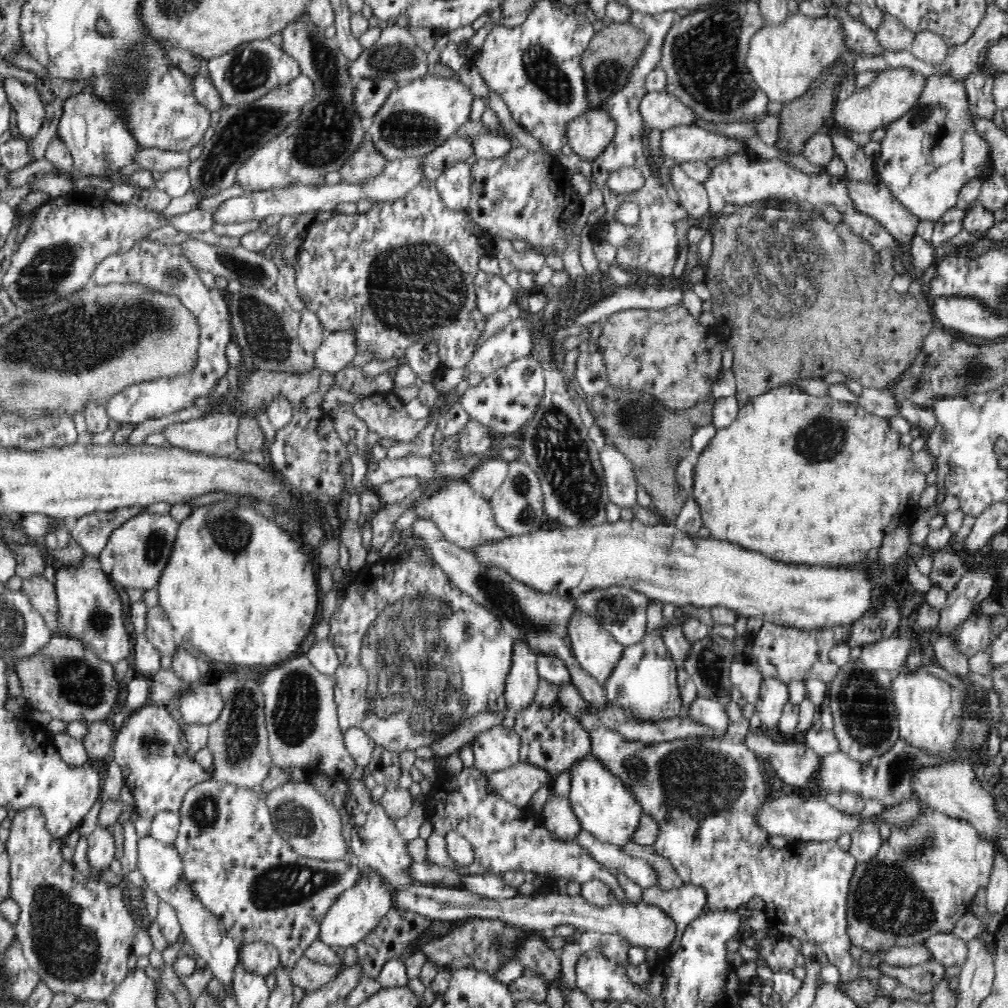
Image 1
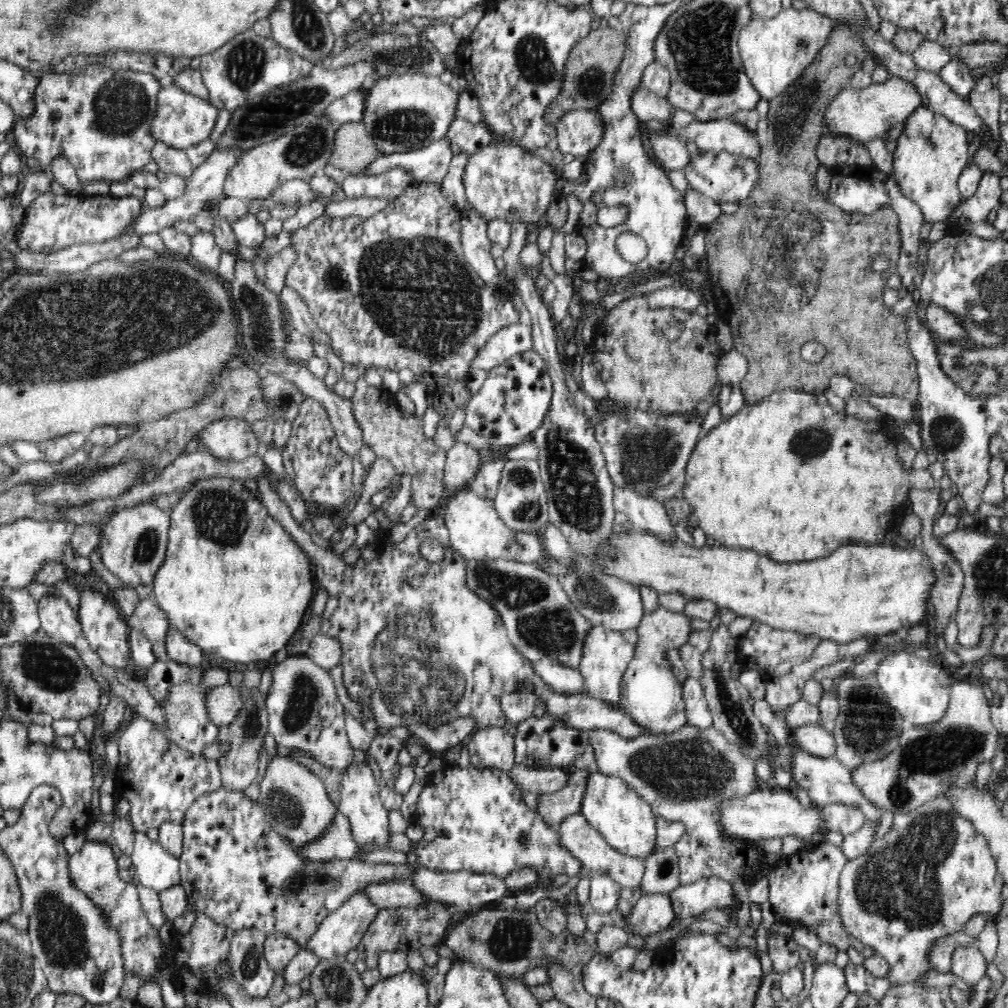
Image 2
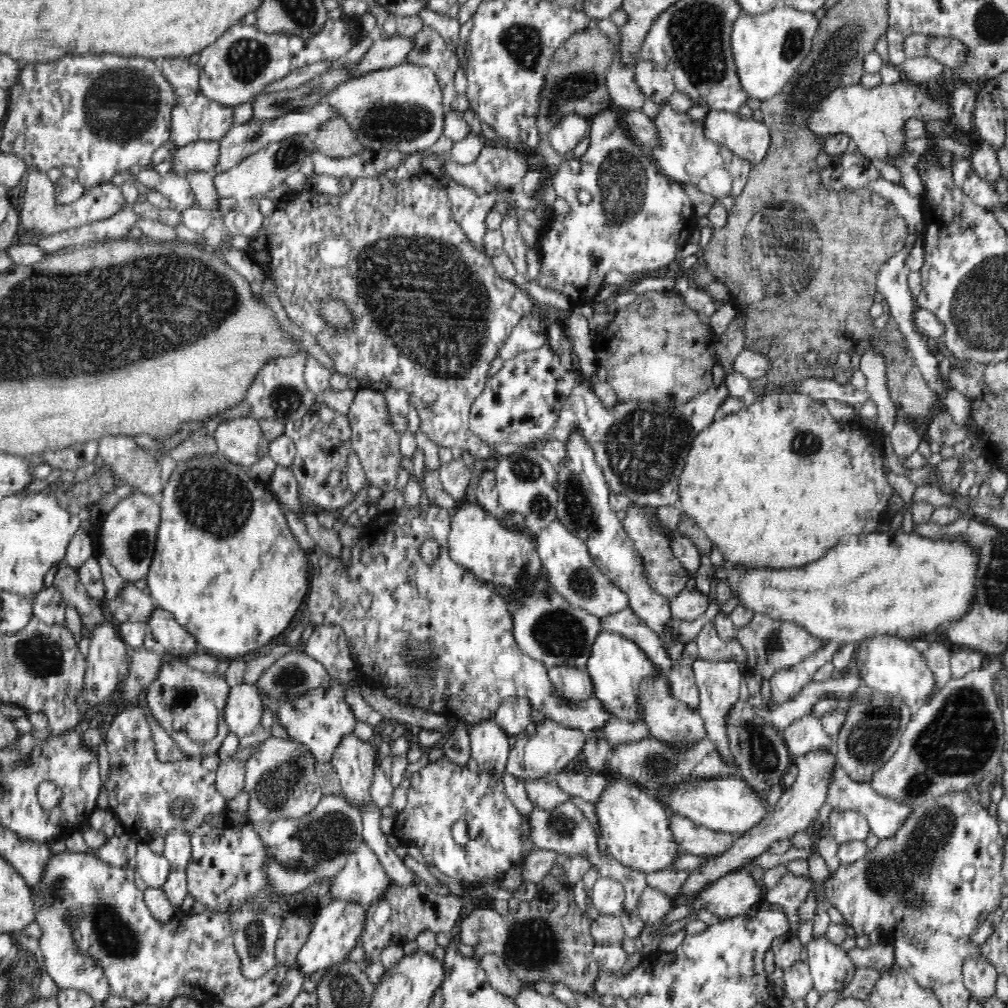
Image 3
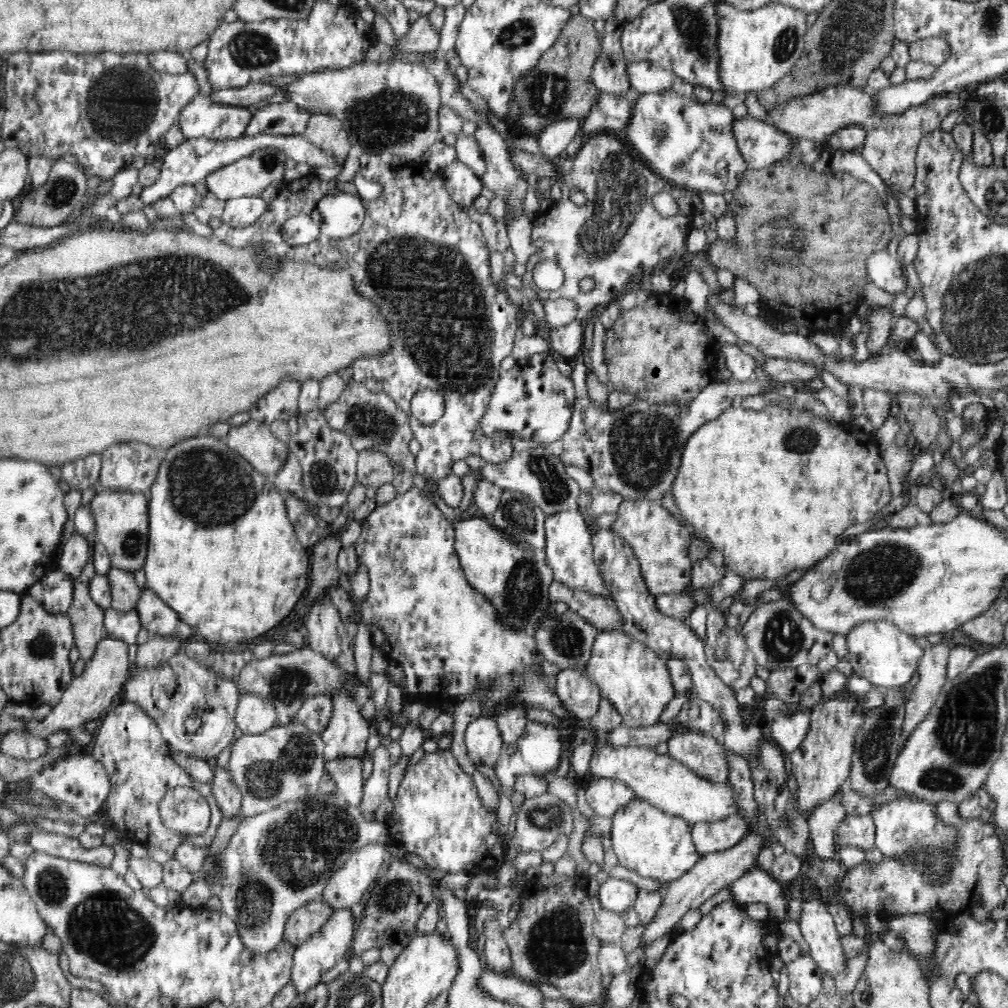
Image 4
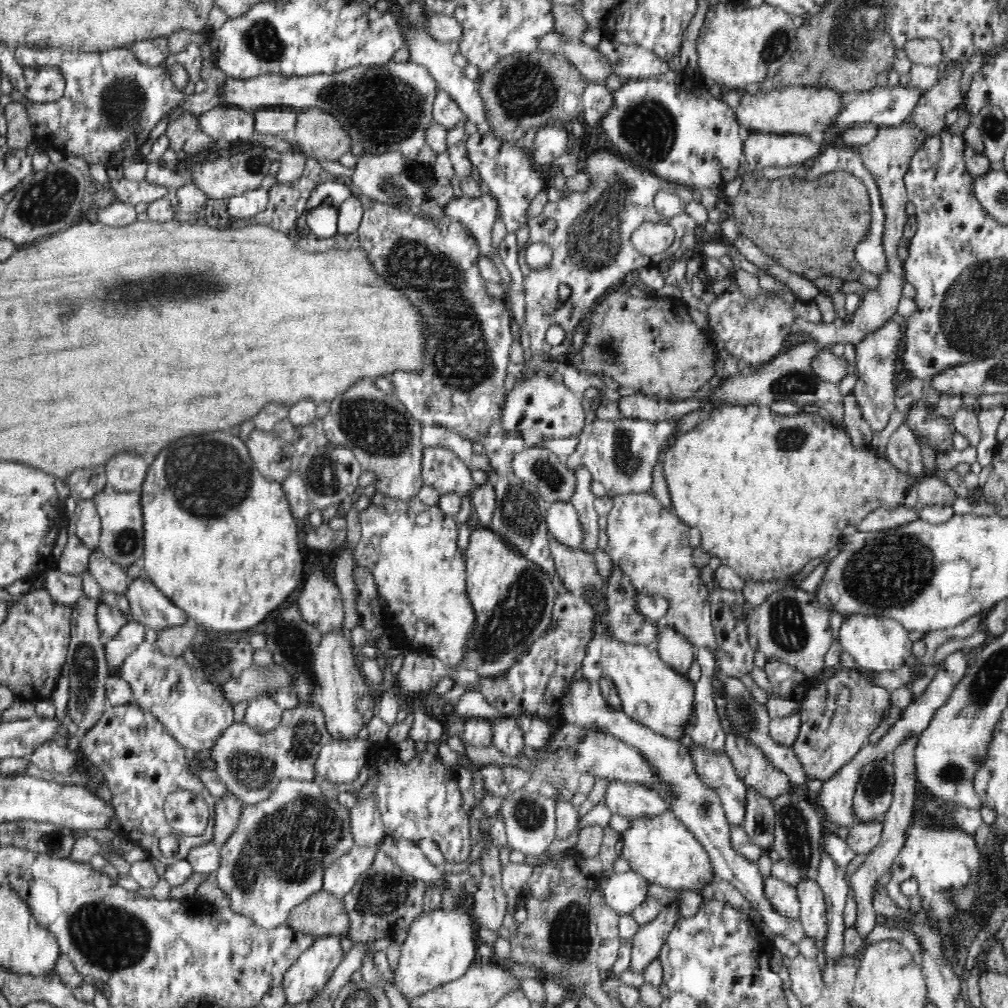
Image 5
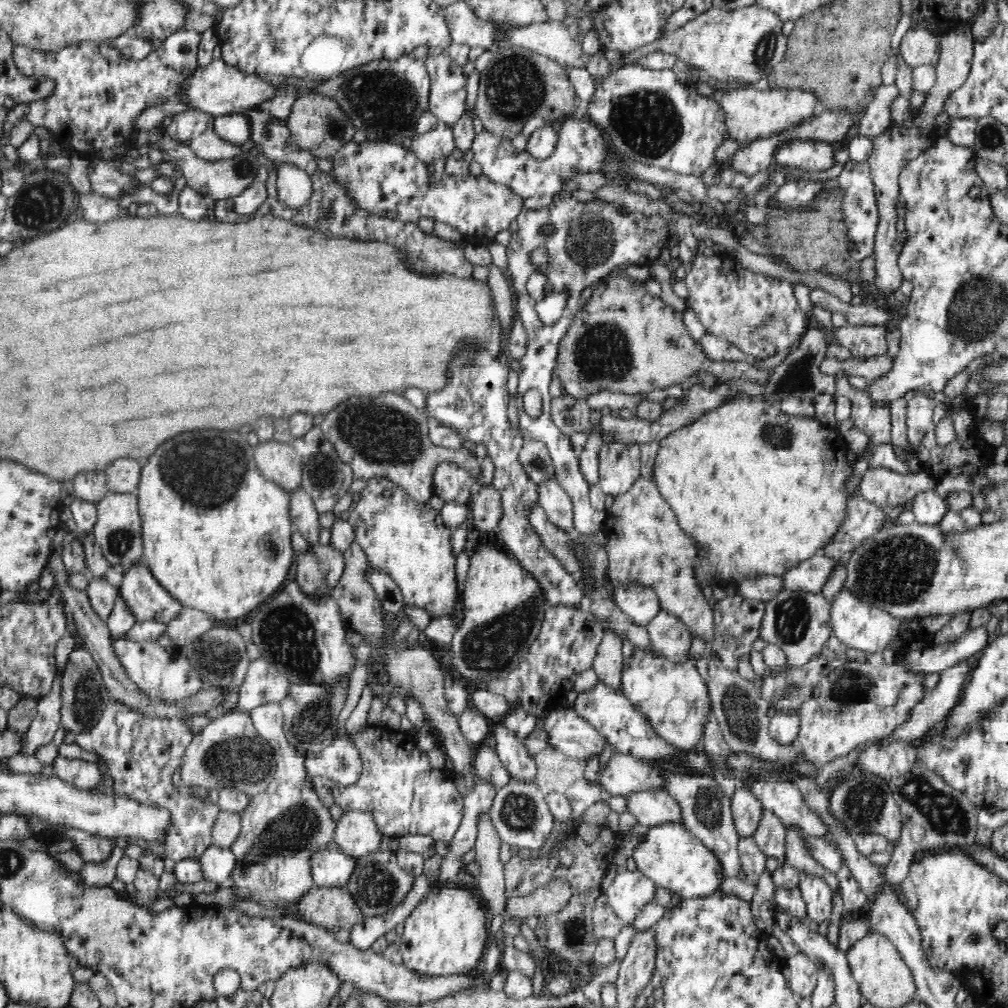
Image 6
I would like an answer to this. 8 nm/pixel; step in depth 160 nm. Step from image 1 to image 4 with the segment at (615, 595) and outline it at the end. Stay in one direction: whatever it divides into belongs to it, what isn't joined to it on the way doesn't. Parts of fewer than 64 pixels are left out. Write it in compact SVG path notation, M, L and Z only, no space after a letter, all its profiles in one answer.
M580 510L550 513L545 519L545 534L547 548L544 557L553 569L554 579L560 580L565 586L584 590L589 594L610 595L593 560L593 532Z

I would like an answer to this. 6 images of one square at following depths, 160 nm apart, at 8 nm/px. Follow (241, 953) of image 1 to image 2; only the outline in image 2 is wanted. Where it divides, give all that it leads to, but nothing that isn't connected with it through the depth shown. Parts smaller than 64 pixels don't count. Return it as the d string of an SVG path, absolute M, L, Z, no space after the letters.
M272 933L265 937L264 944L262 944L262 955L268 967L274 971L280 971L301 949L294 939L290 939L290 936L284 933Z

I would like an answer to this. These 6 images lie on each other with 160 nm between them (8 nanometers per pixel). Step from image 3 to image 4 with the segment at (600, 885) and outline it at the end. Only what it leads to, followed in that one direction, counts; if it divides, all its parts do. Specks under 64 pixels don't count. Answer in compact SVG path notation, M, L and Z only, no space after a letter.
M608 876L599 888L598 900L604 908L622 913L634 906L638 891L632 880Z

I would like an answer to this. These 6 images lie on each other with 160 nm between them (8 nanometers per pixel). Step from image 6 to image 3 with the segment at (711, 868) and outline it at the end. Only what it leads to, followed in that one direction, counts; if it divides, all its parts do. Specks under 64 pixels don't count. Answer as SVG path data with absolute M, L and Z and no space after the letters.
M624 778L612 780L600 801L594 807L601 837L618 864L649 876L668 871L680 854L686 853L674 837L667 809L637 784Z

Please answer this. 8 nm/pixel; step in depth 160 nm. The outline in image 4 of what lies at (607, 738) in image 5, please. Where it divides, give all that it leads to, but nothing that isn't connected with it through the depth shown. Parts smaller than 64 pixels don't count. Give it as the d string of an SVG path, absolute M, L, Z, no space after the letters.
M598 746L593 748L588 764L588 777L618 779L627 784L639 798L674 817L682 817L689 823L716 822L738 816L730 784L712 784L696 776L681 762L667 753L658 754L646 746Z

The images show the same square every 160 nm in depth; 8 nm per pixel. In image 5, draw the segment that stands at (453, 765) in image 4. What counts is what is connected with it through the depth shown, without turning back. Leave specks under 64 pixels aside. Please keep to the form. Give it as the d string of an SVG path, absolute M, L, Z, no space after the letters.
M390 740L372 744L368 754L368 770L372 776L356 792L357 802L373 798L374 805L385 824L388 835L417 842L421 838L432 838L444 853L446 862L462 863L471 850L469 814L461 798L455 771L442 764L440 756L426 750L404 762L395 754L395 744Z

